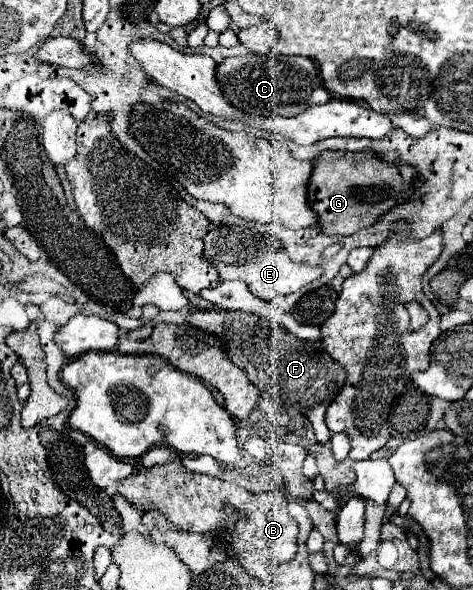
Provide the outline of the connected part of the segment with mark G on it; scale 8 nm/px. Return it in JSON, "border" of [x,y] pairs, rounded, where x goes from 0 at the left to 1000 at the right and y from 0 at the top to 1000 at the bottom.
{"border":[[[687,254],[662,271],[653,302],[653,346],[670,363],[670,383],[683,397],[746,397],[784,383],[805,363],[839,342],[873,332],[873,288],[831,285],[793,268],[789,258]]]}

